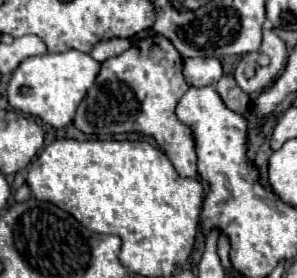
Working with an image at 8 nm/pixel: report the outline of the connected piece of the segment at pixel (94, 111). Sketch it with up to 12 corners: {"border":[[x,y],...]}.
{"border":[[164,36],[102,62],[74,126],[152,136],[198,178],[192,130],[190,88]]}

